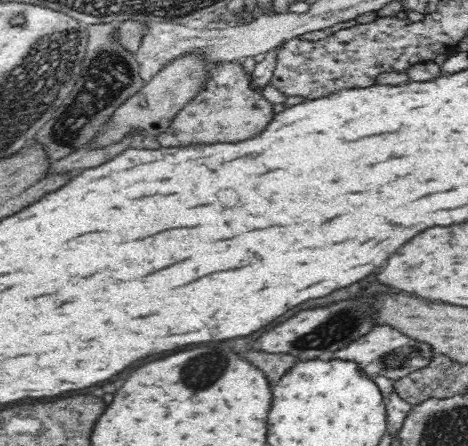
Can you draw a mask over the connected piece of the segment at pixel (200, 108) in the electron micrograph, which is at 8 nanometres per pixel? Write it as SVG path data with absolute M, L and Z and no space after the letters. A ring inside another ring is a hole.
M242 61L219 63L208 73L208 80L196 97L187 102L173 118L169 131L161 133L157 141L163 147L179 147L189 143L235 143L259 135L275 117L273 104L251 86L250 75L245 72Z

